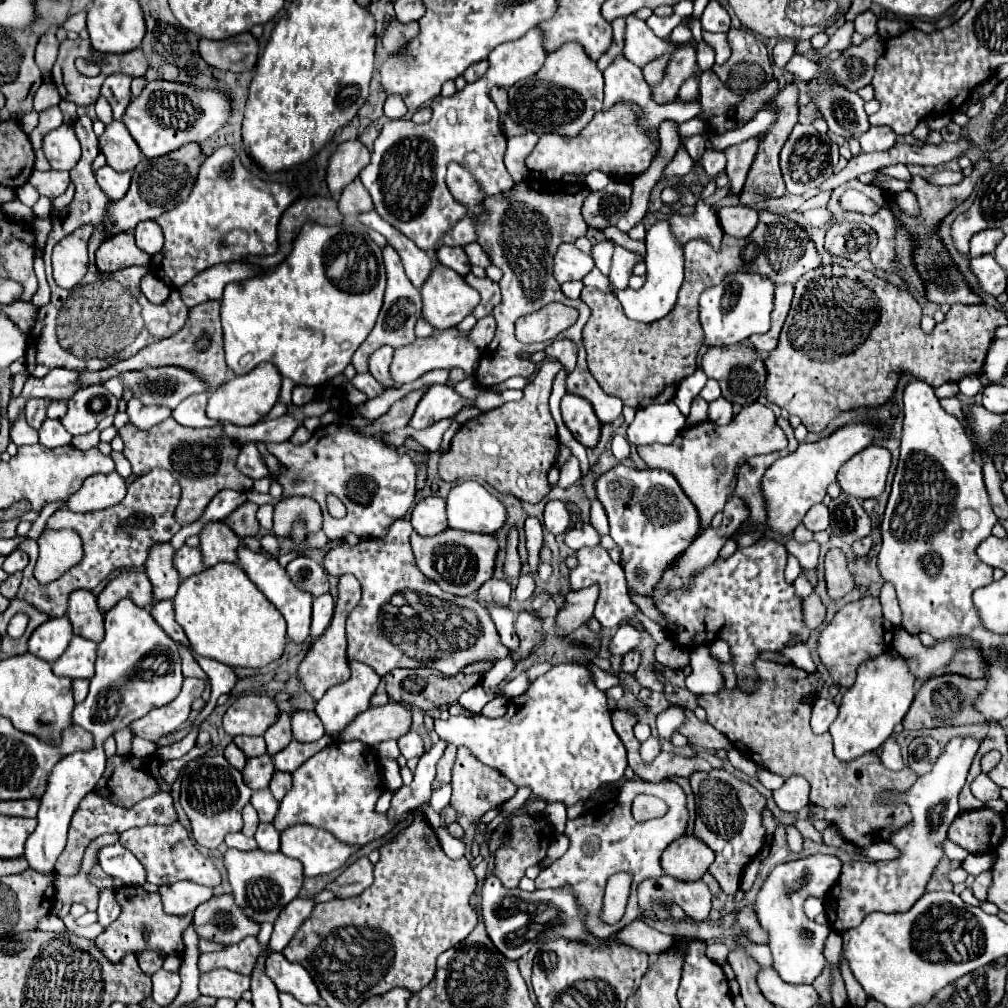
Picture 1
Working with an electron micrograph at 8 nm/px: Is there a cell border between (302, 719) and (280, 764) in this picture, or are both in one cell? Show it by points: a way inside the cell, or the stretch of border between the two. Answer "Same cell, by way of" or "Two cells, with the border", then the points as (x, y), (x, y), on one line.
Two cells, with the border (294, 739), (297, 740), (297, 742), (311, 743), (320, 740), (324, 735), (326, 735)

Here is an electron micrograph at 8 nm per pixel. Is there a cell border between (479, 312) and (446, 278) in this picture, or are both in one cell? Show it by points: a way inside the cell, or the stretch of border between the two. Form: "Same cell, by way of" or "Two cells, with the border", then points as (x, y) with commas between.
Two cells, with the border (464, 277), (465, 282), (468, 282), (480, 294), (480, 302), (479, 304), (477, 304), (477, 306), (475, 306), (472, 315)

